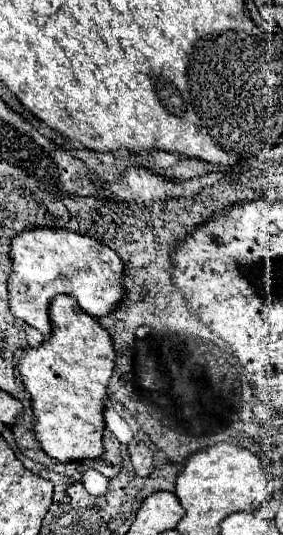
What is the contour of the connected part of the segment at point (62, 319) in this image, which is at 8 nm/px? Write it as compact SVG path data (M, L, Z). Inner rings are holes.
M56 297L52 307L50 307L50 319L52 319L52 329L54 333L48 337L46 343L42 343L36 349L26 349L24 357L20 359L20 377L22 383L26 385L30 397L32 397L32 407L36 415L34 423L34 433L42 445L42 449L62 461L82 461L82 459L96 459L104 455L104 411L106 411L106 401L108 401L108 385L112 379L114 371L114 345L112 337L108 335L106 329L100 327L96 319L86 315L78 303L72 297Z

